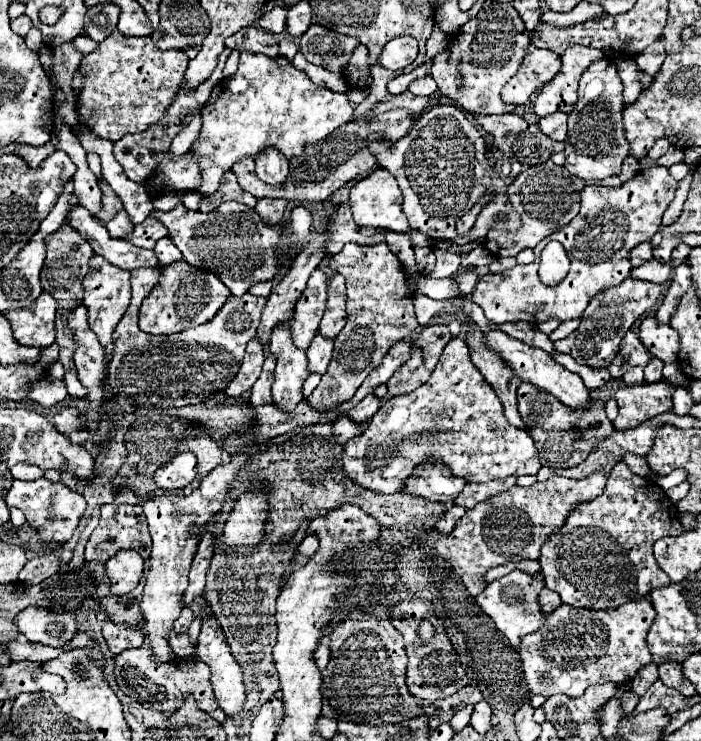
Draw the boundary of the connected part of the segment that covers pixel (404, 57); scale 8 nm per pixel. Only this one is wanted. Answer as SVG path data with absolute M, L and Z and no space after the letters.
M397 36L385 44L379 64L387 70L403 70L417 58L417 42L411 36Z

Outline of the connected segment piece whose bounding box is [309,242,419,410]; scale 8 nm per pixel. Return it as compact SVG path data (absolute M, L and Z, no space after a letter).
M385 242L373 246L345 244L339 254L329 258L329 266L343 274L347 282L347 324L335 338L333 358L321 376L321 384L309 396L315 410L327 410L349 400L373 370L373 362L379 366L389 348L395 342L407 340L419 326L407 272Z

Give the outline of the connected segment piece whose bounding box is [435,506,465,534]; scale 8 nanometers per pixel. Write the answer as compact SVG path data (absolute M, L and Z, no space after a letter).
M451 506L435 524L435 530L441 532L441 534L451 534L451 530L455 528L457 520L465 514L465 508L459 508L459 506Z

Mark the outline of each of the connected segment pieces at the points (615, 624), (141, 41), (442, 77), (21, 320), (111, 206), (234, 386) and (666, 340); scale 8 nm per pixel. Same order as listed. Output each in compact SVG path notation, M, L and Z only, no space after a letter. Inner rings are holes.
M644 598L615 610L587 610L561 604L545 618L543 630L523 638L519 654L529 690L545 698L553 694L581 696L591 684L631 682L643 666L653 662L647 646L647 632L653 618L655 609Z
M115 30L115 34L107 36L91 54L85 54L79 62L79 72L83 74L83 86L77 94L77 116L79 128L93 132L97 138L117 142L123 134L145 132L147 128L155 126L175 100L189 58L181 50L159 50L149 36L123 36Z
M485 2L483 8L475 18L471 18L465 26L459 28L459 32L451 40L451 48L447 46L441 54L435 56L435 64L431 68L431 76L435 78L441 94L453 98L465 112L471 114L505 114L505 112L515 112L517 106L511 104L507 106L501 98L501 88L507 84L509 78L517 74L517 70L523 64L523 58L529 48L529 30L523 26L523 20L519 18L517 10L511 4L499 4L499 2ZM457 76L465 76L465 84L459 88Z
M41 292L31 306L21 310L5 310L3 314L11 320L17 342L43 348L55 342L55 312L57 300L53 300L51 294Z
M101 182L99 186L103 190L103 214L95 214L95 218L99 218L103 224L107 224L121 210L121 202L119 202L119 198L115 198L115 194L107 186L107 182Z
M255 336L255 338L249 340L247 352L245 352L245 360L241 364L241 370L237 372L235 380L227 386L225 394L227 396L241 396L247 390L251 390L251 386L255 384L255 380L261 374L263 360L265 360L265 350L263 350L263 344L261 344L259 336Z
M647 316L639 326L639 338L645 348L661 358L665 364L677 362L679 356L679 334L671 326L655 322L655 316Z

